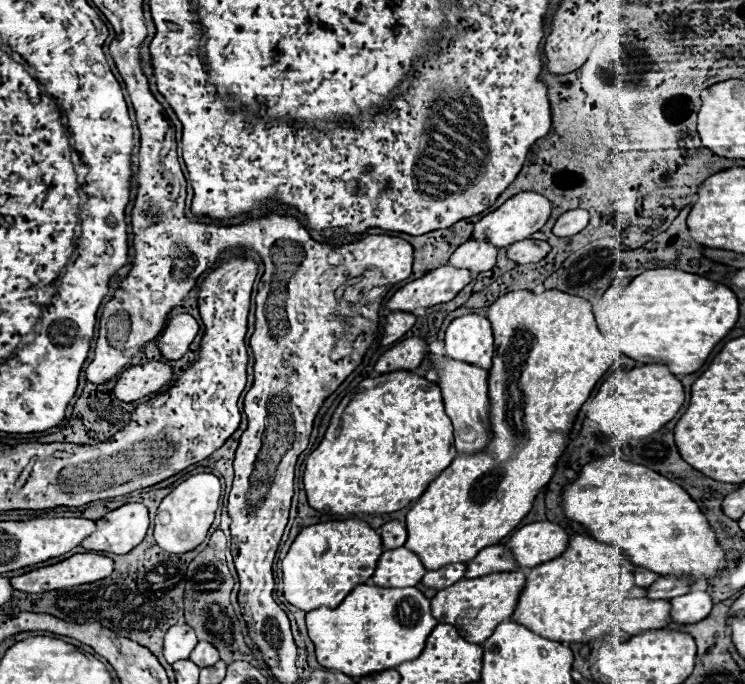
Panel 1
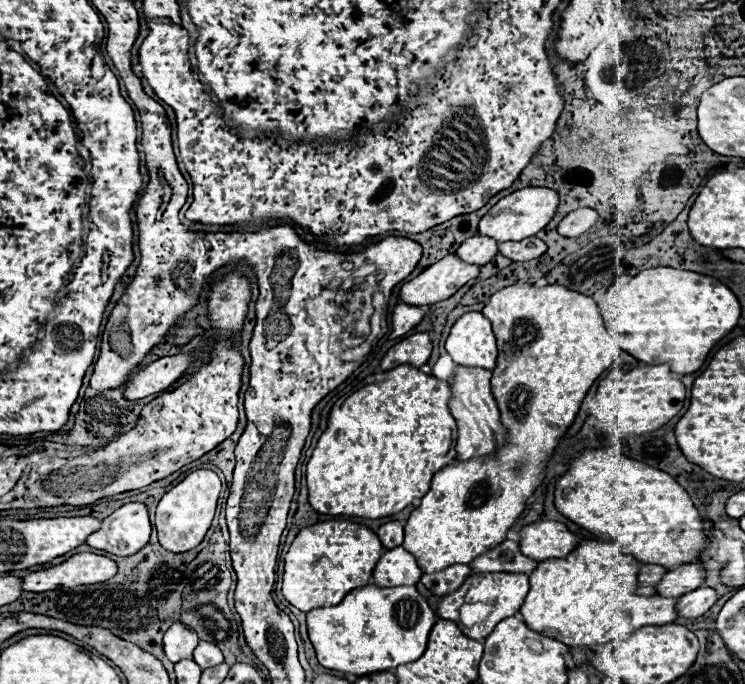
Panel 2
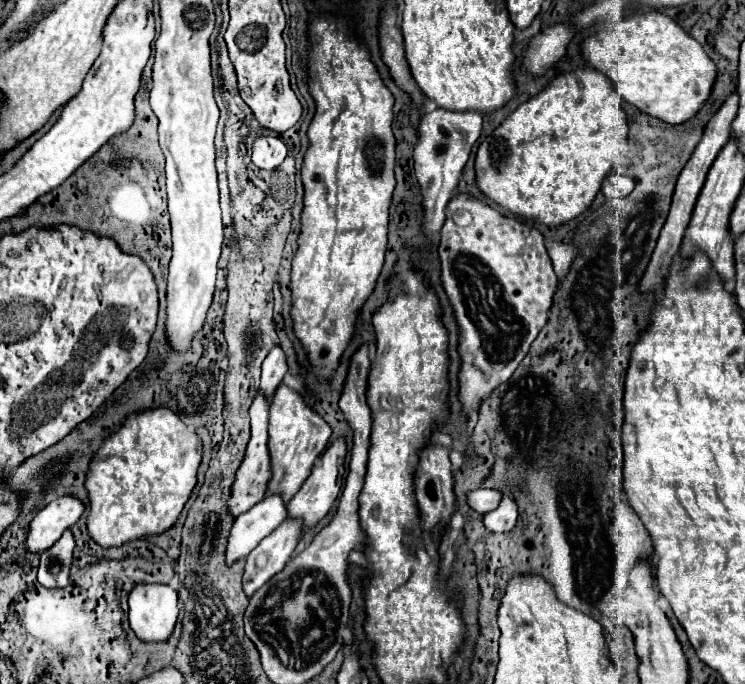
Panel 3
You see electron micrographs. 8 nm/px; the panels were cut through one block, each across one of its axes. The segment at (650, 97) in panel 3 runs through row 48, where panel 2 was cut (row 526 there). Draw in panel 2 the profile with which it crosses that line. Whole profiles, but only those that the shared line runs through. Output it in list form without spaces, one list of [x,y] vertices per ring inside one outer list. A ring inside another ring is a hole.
[[[614,446],[602,450],[586,450],[578,454],[578,458],[570,464],[568,472],[556,482],[554,496],[554,504],[562,516],[596,534],[598,538],[620,544],[622,552],[632,554],[642,564],[656,564],[672,570],[684,564],[702,562],[702,552],[706,550],[708,538],[704,536],[702,518],[692,504],[688,492],[672,476],[622,456],[620,450]]]

